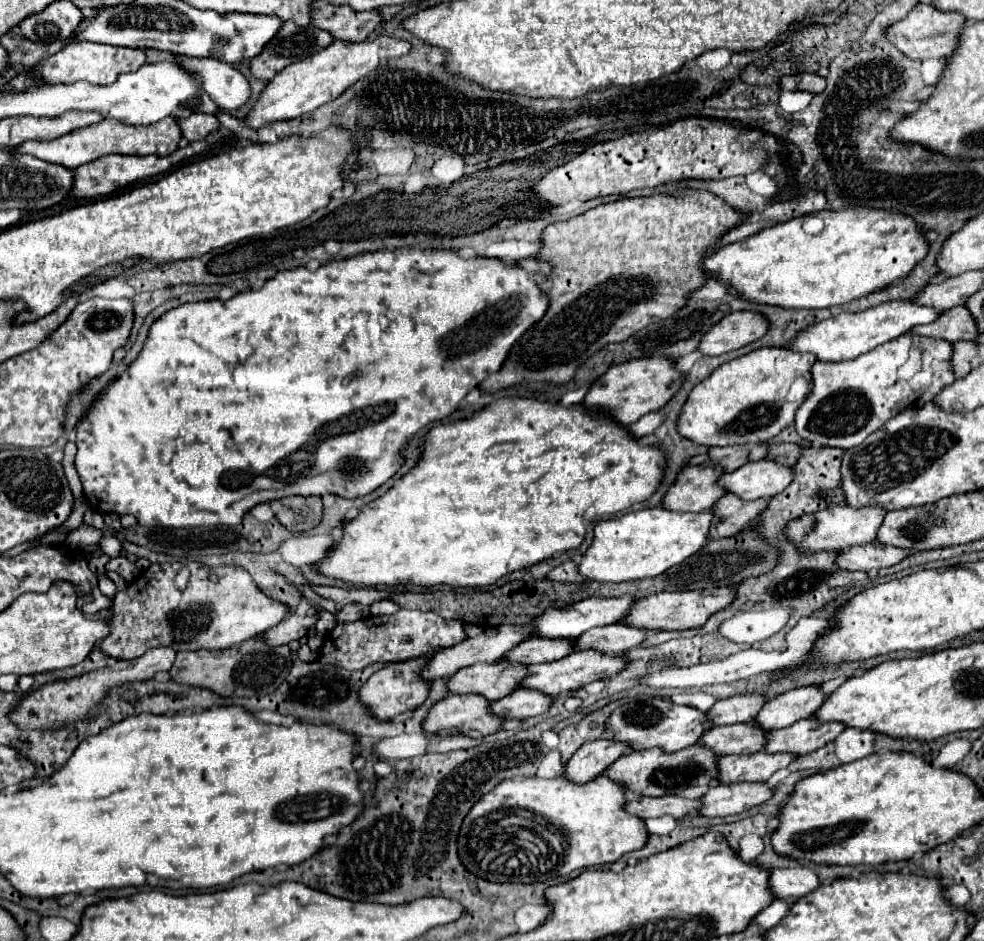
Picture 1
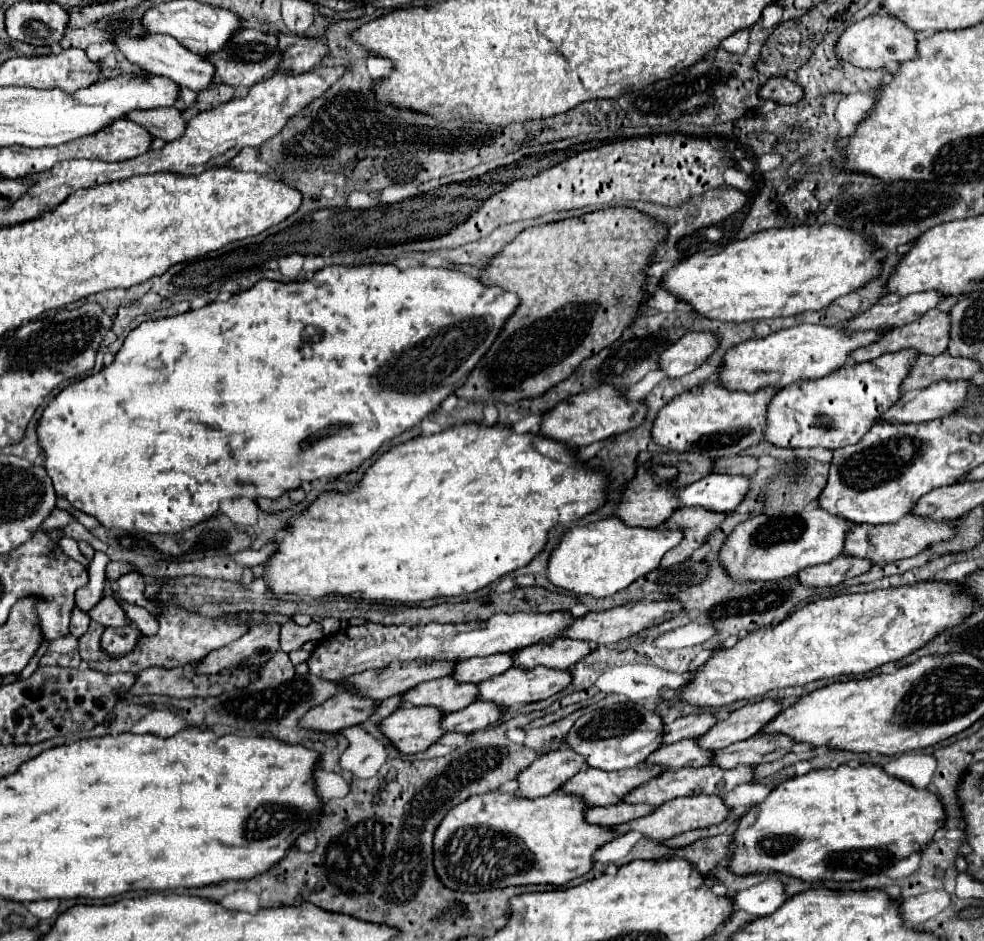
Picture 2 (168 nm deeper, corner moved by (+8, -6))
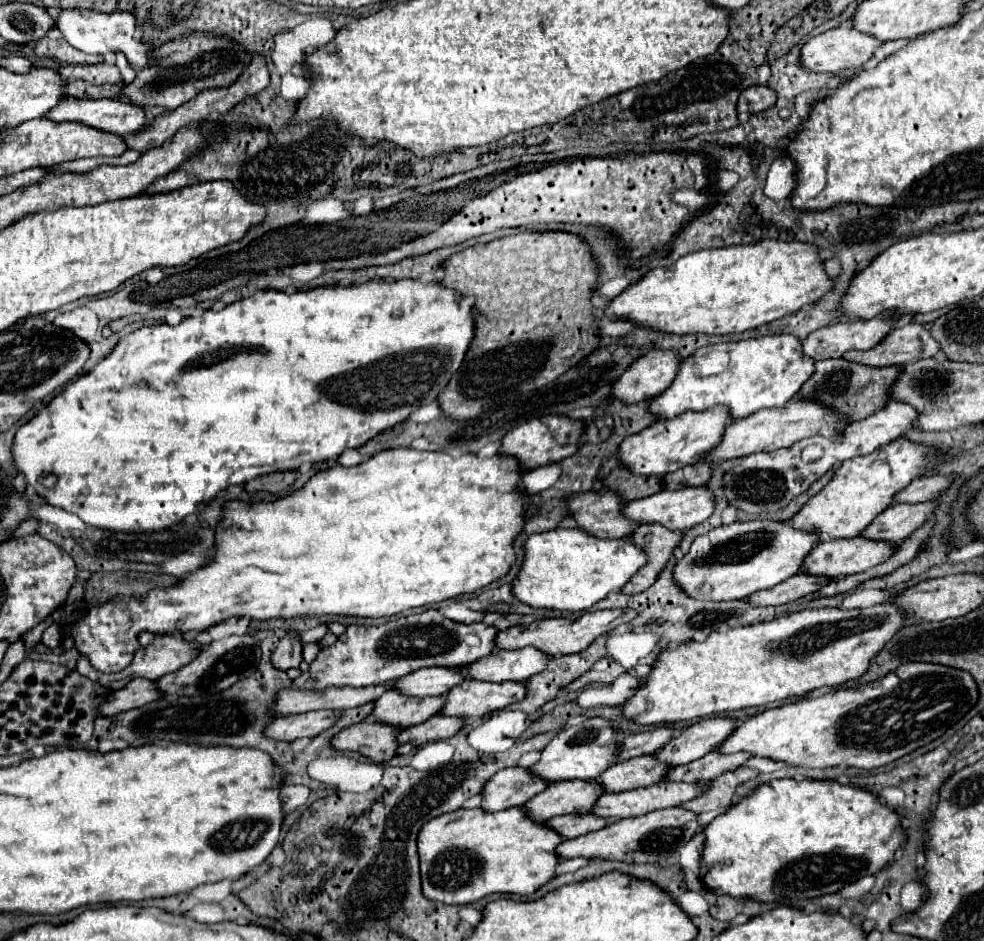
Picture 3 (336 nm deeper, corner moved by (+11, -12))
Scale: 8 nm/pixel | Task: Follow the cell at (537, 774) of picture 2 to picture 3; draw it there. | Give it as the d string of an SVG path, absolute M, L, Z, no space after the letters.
M504 768L488 780L482 788L482 804L484 812L498 812L514 806L524 806L532 796L546 788L546 780L538 776L528 776L524 768Z

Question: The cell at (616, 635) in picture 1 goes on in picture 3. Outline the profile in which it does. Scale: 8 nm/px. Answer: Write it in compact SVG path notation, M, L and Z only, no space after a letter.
M526 646L518 650L496 650L484 660L476 660L458 668L464 678L488 680L488 682L526 682L530 676L544 670L548 658L536 648Z

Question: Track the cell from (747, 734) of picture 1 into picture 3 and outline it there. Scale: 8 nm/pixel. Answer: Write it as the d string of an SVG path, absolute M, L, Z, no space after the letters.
M640 756L618 762L612 768L606 768L596 778L596 782L600 784L600 788L604 788L604 792L622 792L658 784L666 770L668 766L664 762L658 762L652 756Z

